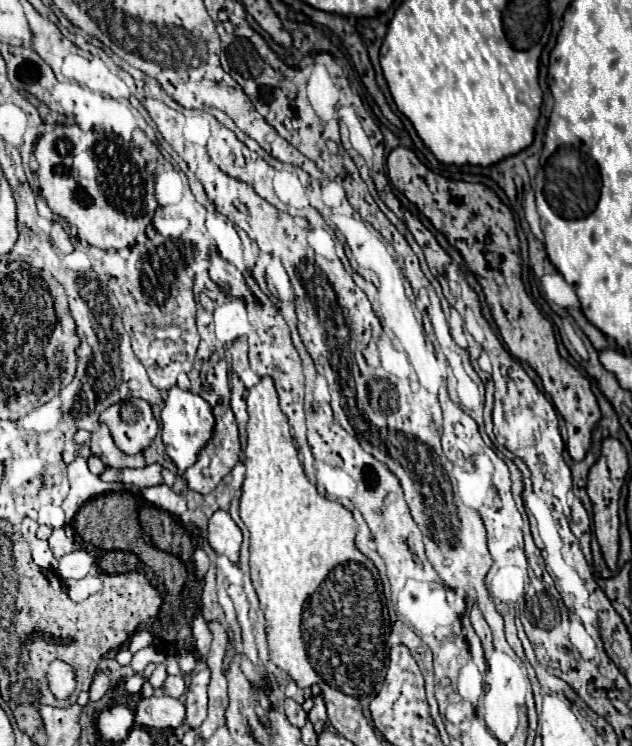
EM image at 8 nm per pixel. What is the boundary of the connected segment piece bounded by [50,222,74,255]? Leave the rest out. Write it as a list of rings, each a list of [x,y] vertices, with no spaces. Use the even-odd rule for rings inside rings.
[[[54,222],[54,224],[52,224],[50,237],[52,242],[54,242],[54,246],[56,246],[62,254],[67,255],[74,250],[68,234],[64,232],[64,228],[62,228],[58,222]]]

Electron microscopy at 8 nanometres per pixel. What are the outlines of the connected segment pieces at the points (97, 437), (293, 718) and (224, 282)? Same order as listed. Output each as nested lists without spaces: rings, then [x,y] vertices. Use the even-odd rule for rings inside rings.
[[[100,424],[100,428],[96,432],[92,432],[90,450],[92,450],[94,456],[98,456],[110,468],[120,470],[120,468],[144,468],[146,466],[142,454],[128,456],[128,454],[124,454],[122,450],[116,448],[106,424]]]
[[[290,698],[284,700],[284,714],[286,714],[288,722],[294,724],[294,726],[298,726],[298,728],[302,728],[304,722],[306,722],[306,712],[304,712],[304,708],[302,708],[300,704],[296,704],[294,700],[290,700]]]
[[[210,252],[210,268],[208,268],[208,272],[210,272],[210,278],[220,288],[230,292],[232,296],[238,296],[238,298],[244,298],[244,300],[252,300],[250,290],[248,290],[244,278],[242,278],[242,274],[228,260],[220,258],[218,252]]]

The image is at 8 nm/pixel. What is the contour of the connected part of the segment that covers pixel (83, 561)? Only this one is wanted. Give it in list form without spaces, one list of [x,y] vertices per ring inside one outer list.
[[[76,550],[60,558],[58,572],[62,578],[84,578],[90,574],[94,558],[86,550]]]

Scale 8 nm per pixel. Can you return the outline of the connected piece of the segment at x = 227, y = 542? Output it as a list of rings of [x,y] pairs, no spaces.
[[[216,510],[208,522],[208,542],[214,552],[228,556],[232,562],[238,562],[238,552],[242,544],[242,532],[234,524],[228,512]]]

